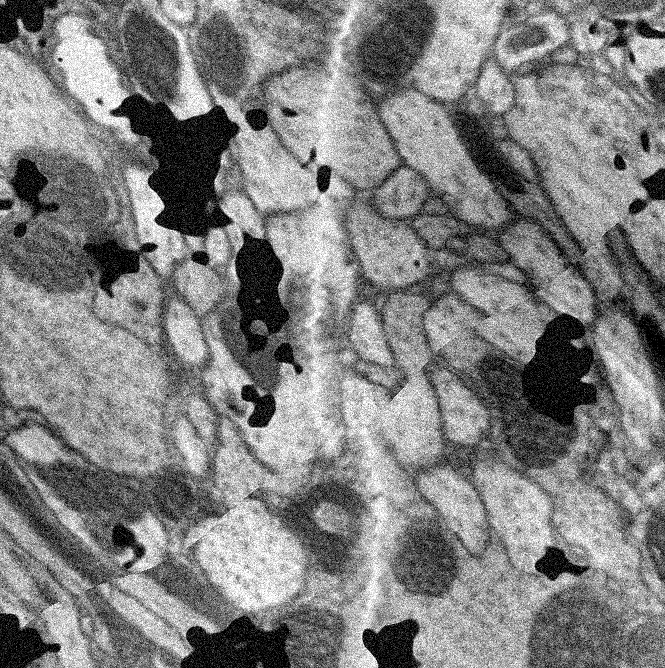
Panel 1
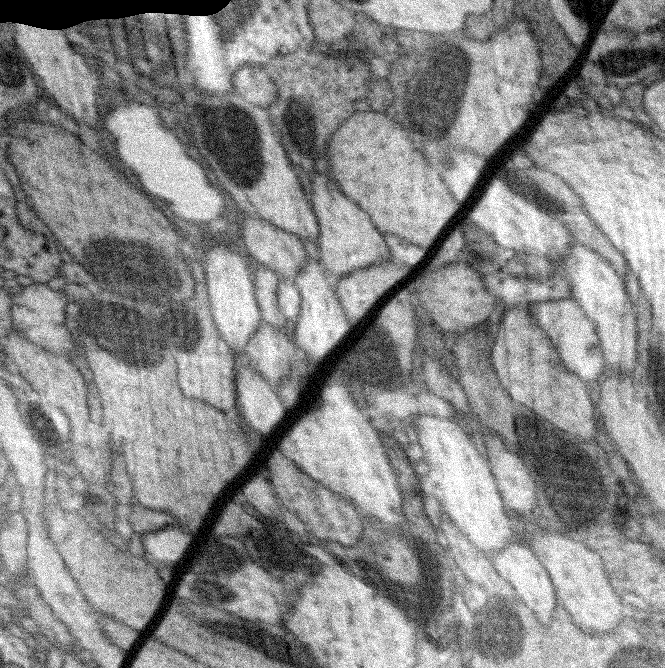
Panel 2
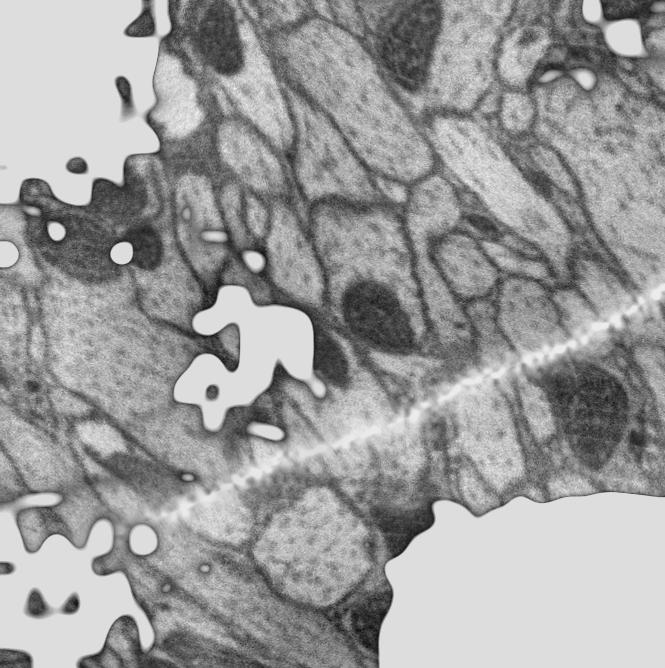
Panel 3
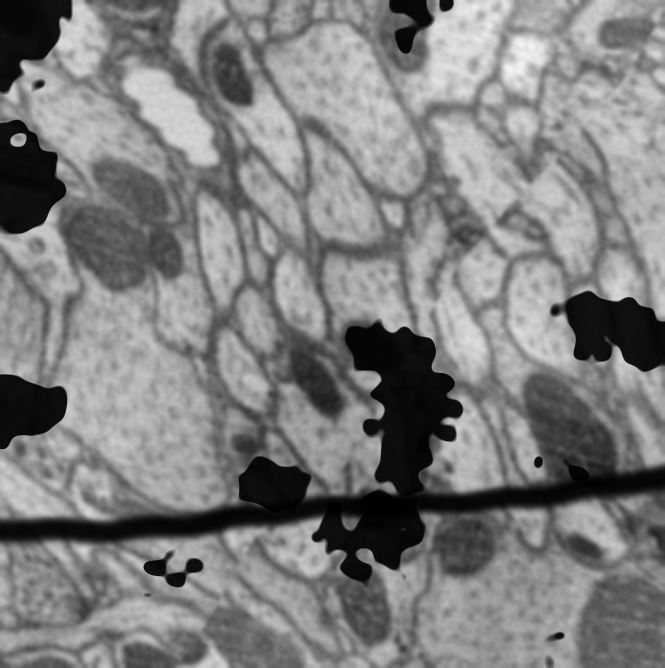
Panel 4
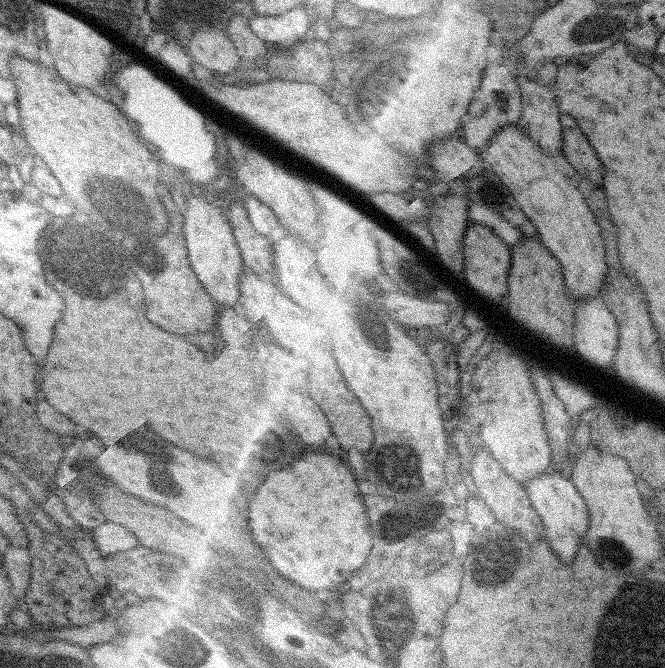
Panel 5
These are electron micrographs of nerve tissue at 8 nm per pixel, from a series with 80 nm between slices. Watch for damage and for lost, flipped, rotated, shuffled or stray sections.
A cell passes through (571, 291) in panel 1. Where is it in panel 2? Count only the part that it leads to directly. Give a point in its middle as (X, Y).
(575, 337)

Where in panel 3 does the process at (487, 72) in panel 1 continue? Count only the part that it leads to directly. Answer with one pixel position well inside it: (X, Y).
(516, 110)

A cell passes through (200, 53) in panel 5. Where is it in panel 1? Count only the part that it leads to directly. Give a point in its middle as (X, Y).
(178, 4)

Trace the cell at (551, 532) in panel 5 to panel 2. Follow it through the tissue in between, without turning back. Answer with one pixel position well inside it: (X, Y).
(535, 588)

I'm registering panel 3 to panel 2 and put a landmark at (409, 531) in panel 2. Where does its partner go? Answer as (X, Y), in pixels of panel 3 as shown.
(420, 461)

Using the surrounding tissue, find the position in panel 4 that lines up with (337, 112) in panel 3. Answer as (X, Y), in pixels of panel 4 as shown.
(340, 118)

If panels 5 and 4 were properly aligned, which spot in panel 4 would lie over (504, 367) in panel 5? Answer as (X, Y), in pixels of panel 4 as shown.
(468, 421)

